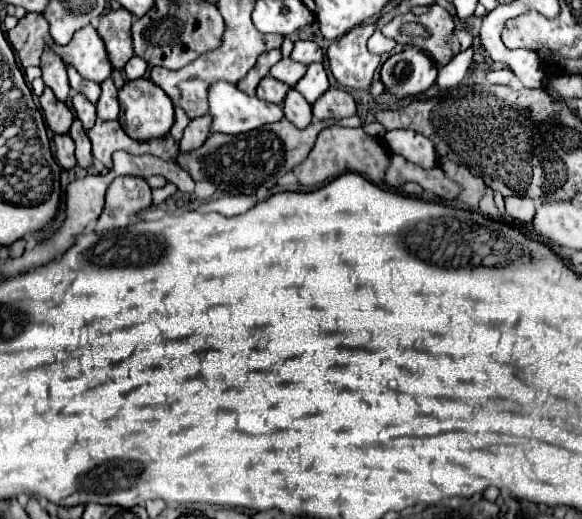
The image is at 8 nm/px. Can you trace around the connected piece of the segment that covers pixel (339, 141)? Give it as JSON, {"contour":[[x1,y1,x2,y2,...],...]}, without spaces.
{"contour":[[331,125,329,129,323,129,317,135,317,141,315,141,311,153,307,155,307,159,301,165,297,165,293,169,293,173,299,181,299,185,305,185,305,187,321,185,321,183,325,183,329,179,335,179,335,177,339,177,343,173,349,173,349,171,367,177,371,183,375,183,379,187,389,187,385,183,387,167,389,167,389,151,381,141,367,135,361,127,351,129,351,127]]}

